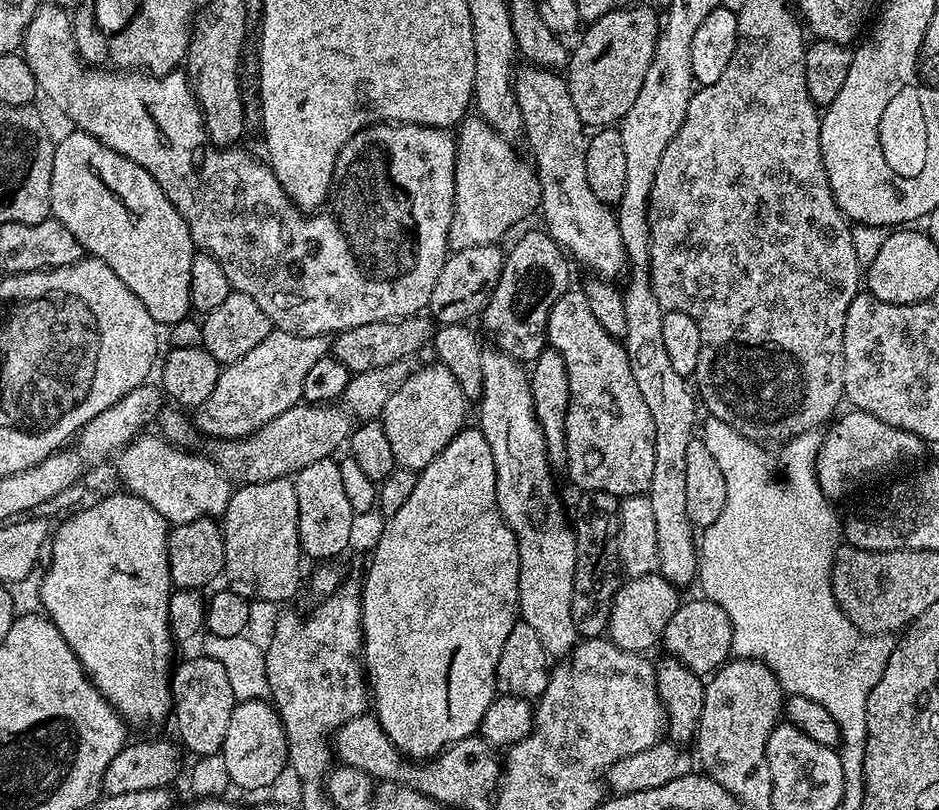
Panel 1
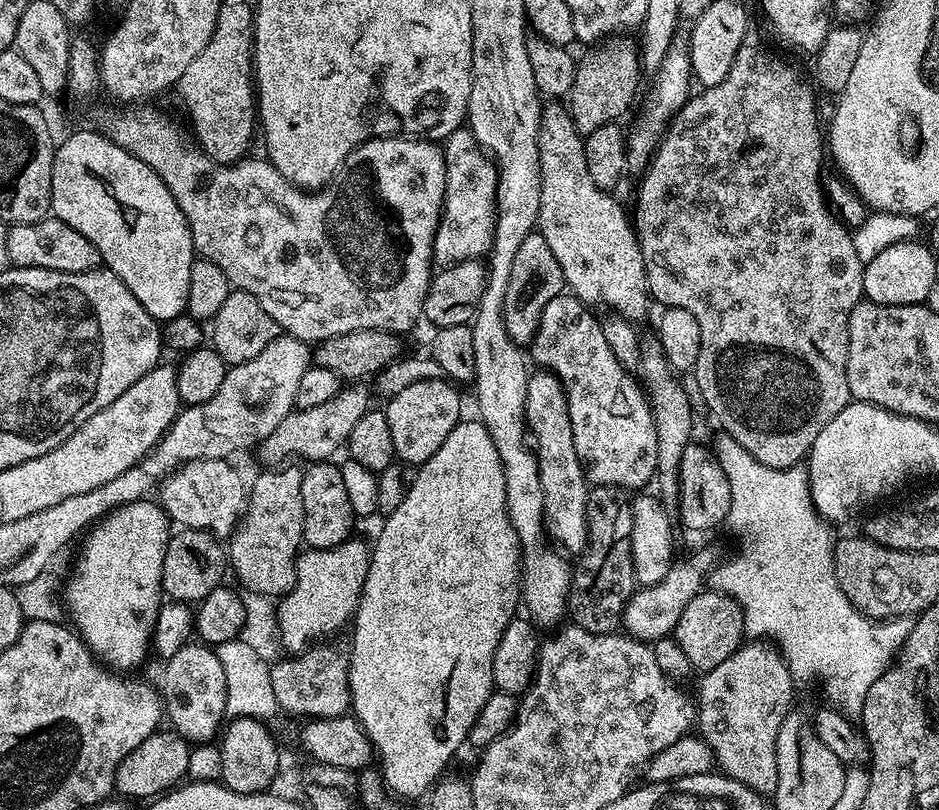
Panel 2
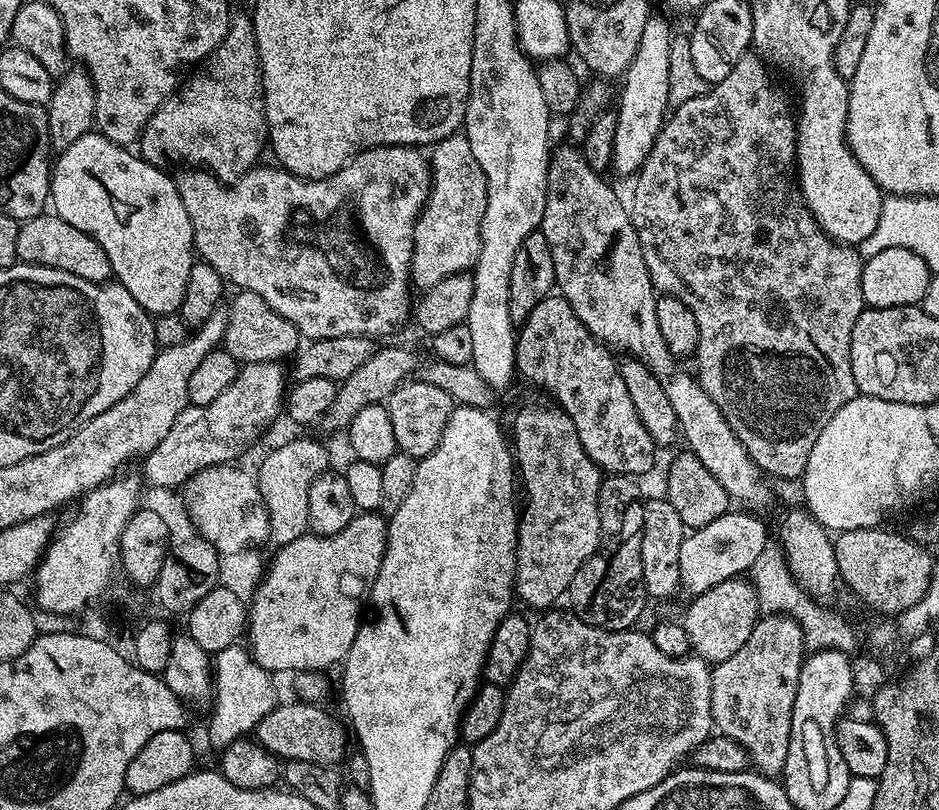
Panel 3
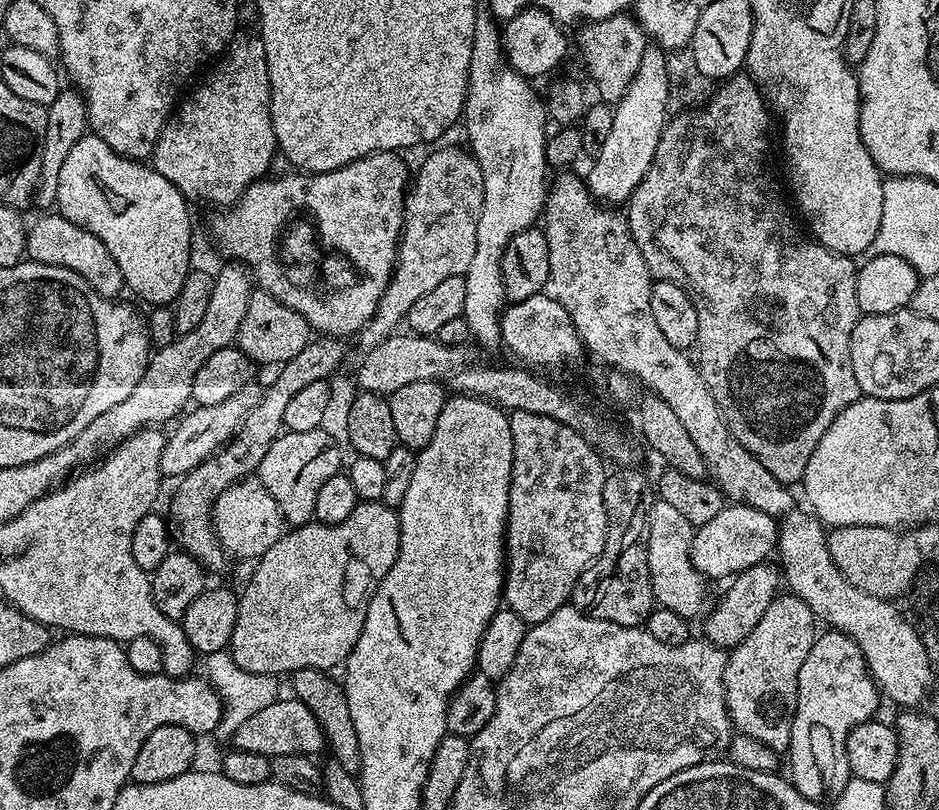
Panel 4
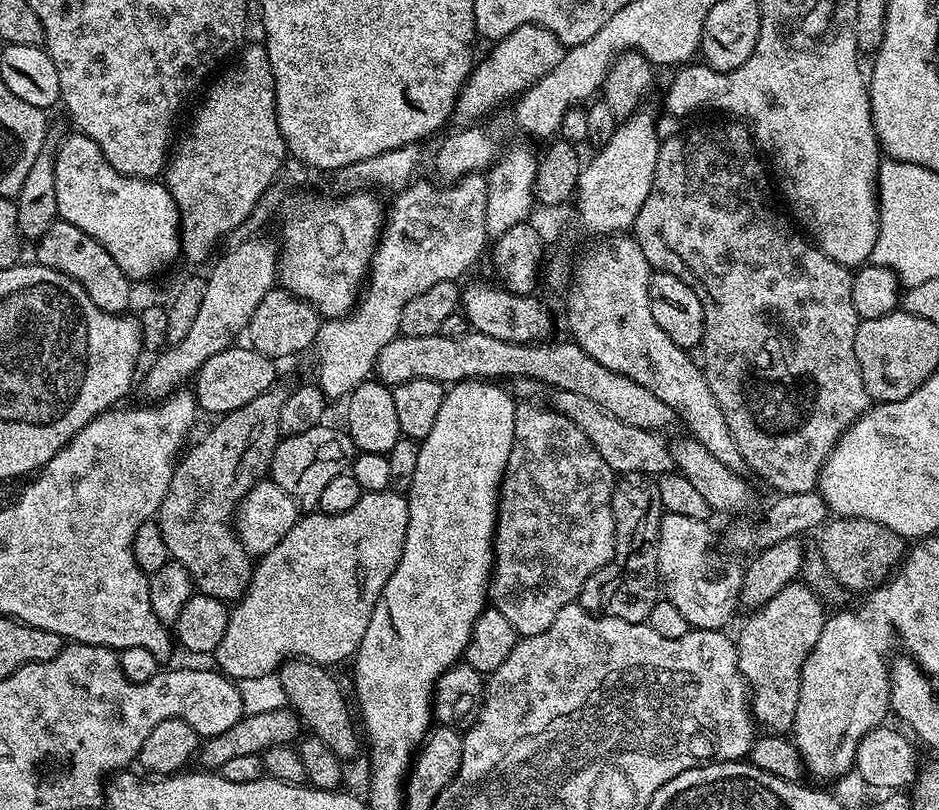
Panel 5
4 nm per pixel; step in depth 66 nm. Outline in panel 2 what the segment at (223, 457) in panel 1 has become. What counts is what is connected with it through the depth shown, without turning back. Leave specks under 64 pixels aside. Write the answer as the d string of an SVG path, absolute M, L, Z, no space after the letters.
M360 382L341 387L340 392L330 402L322 402L322 406L310 406L310 410L293 410L289 416L282 418L274 430L258 445L260 460L264 466L280 466L291 456L305 456L308 462L324 462L336 451L343 449L350 438L350 430L354 430L358 418L370 410L368 392Z

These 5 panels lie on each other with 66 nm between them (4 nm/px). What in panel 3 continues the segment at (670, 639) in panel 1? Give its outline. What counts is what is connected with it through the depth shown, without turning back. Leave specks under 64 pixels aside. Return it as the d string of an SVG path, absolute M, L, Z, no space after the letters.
M748 578L720 582L705 593L691 597L687 603L688 609L684 612L682 623L689 635L691 651L712 666L726 662L726 658L732 657L737 650L742 650L756 621L762 616L756 588Z

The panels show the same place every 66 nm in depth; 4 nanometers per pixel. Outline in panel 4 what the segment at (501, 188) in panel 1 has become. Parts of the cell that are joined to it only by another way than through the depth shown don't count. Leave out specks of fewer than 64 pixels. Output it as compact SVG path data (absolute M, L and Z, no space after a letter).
M440 148L432 152L424 160L420 173L415 173L414 183L409 187L404 198L404 231L400 234L400 246L396 249L396 268L392 271L392 283L382 294L378 302L378 310L372 320L359 333L358 339L365 346L375 346L388 339L401 327L407 317L410 306L422 298L422 294L430 294L438 282L446 282L446 278L463 276L468 271L470 261L474 259L476 245L476 223L482 210L482 170L479 162L472 157L471 151L460 148Z

